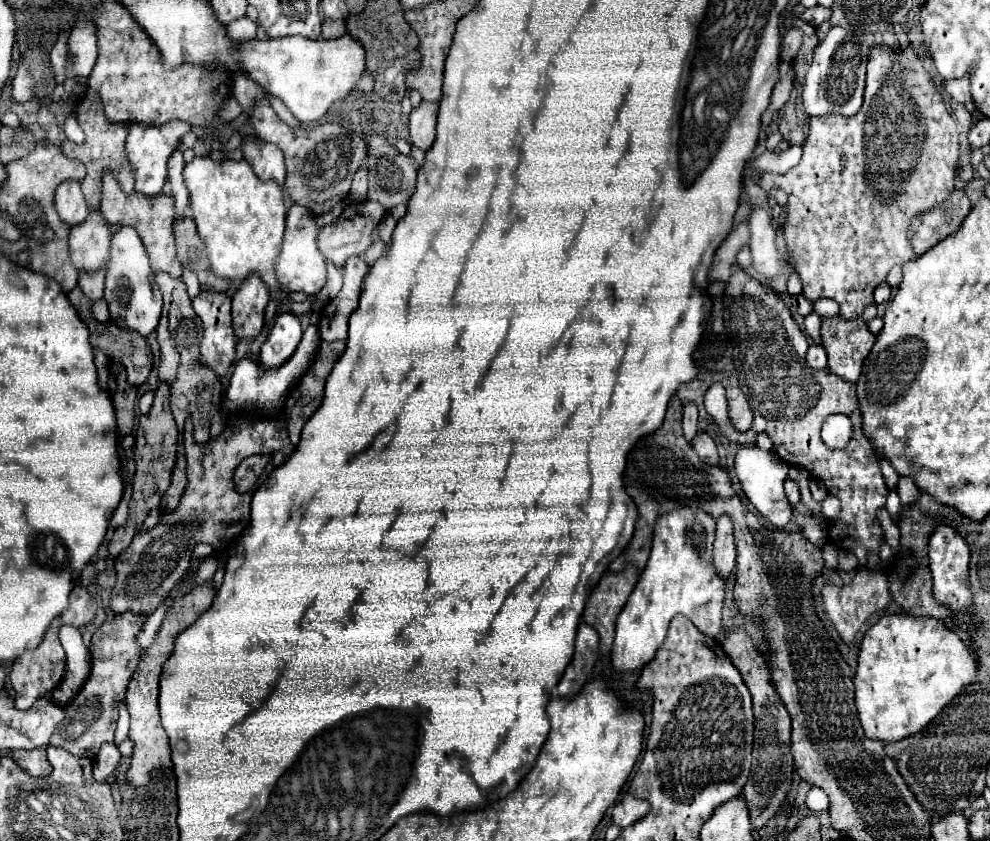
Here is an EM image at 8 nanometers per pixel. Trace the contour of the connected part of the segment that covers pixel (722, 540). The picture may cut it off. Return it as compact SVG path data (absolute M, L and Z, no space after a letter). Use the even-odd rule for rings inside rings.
M728 517L718 521L716 541L714 541L714 567L720 579L730 579L736 567L736 551L734 551L734 537L732 537L732 523Z

